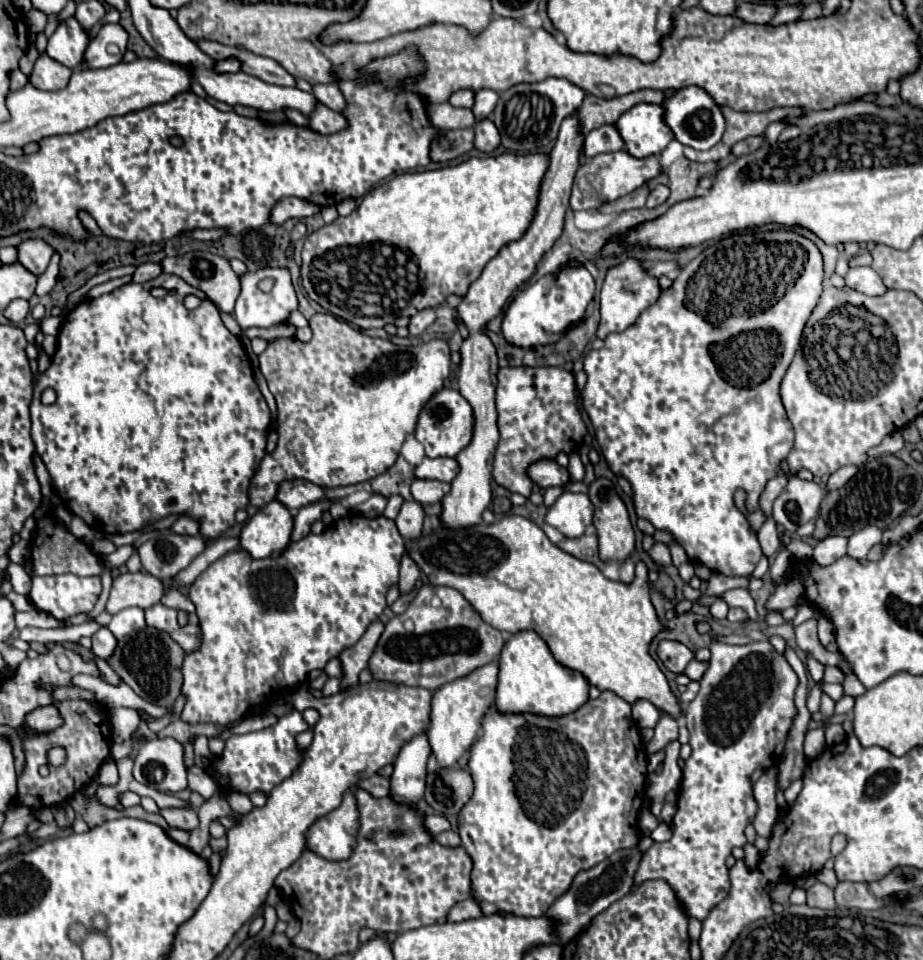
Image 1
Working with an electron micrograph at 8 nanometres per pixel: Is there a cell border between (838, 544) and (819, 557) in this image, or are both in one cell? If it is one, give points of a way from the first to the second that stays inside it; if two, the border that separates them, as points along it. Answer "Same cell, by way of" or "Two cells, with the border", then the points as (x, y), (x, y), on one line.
Same cell, by way of (827, 551)

